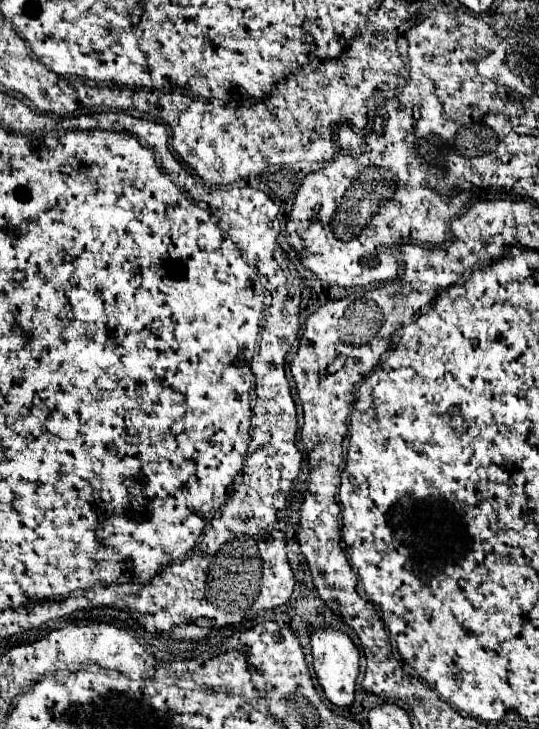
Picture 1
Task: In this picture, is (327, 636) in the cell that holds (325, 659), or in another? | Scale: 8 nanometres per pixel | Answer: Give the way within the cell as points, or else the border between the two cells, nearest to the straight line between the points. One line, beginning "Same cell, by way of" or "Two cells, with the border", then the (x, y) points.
Same cell, by way of (328, 658)

